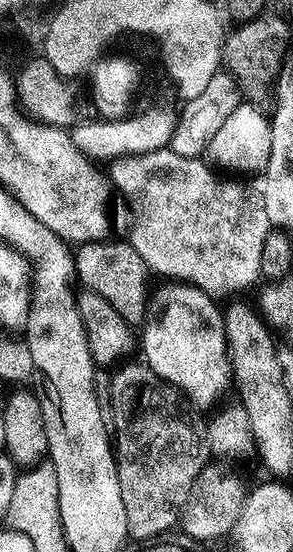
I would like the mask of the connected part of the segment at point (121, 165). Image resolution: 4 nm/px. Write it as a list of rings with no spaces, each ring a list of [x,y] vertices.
[[[169,149],[149,151],[143,155],[131,153],[123,155],[121,159],[113,160],[113,162],[109,164],[110,175],[108,173],[108,179],[112,184],[113,190],[115,187],[115,189],[122,194],[122,199],[126,202],[127,209],[130,210],[130,235],[128,235],[128,241],[132,245],[132,249],[136,249],[136,253],[140,253],[140,257],[145,261],[147,268],[149,268],[153,274],[155,271],[158,275],[166,275],[162,277],[169,277],[174,281],[190,283],[193,287],[198,287],[204,293],[208,293],[212,297],[219,297],[218,295],[226,295],[232,291],[240,291],[244,287],[252,286],[257,280],[259,281],[261,276],[260,255],[263,252],[265,238],[268,237],[272,228],[268,221],[268,213],[264,213],[264,201],[262,200],[262,196],[255,188],[253,191],[252,188],[245,187],[242,183],[237,183],[236,180],[238,179],[234,177],[221,179],[220,176],[213,175],[202,162],[203,160],[201,158],[185,159]]]

